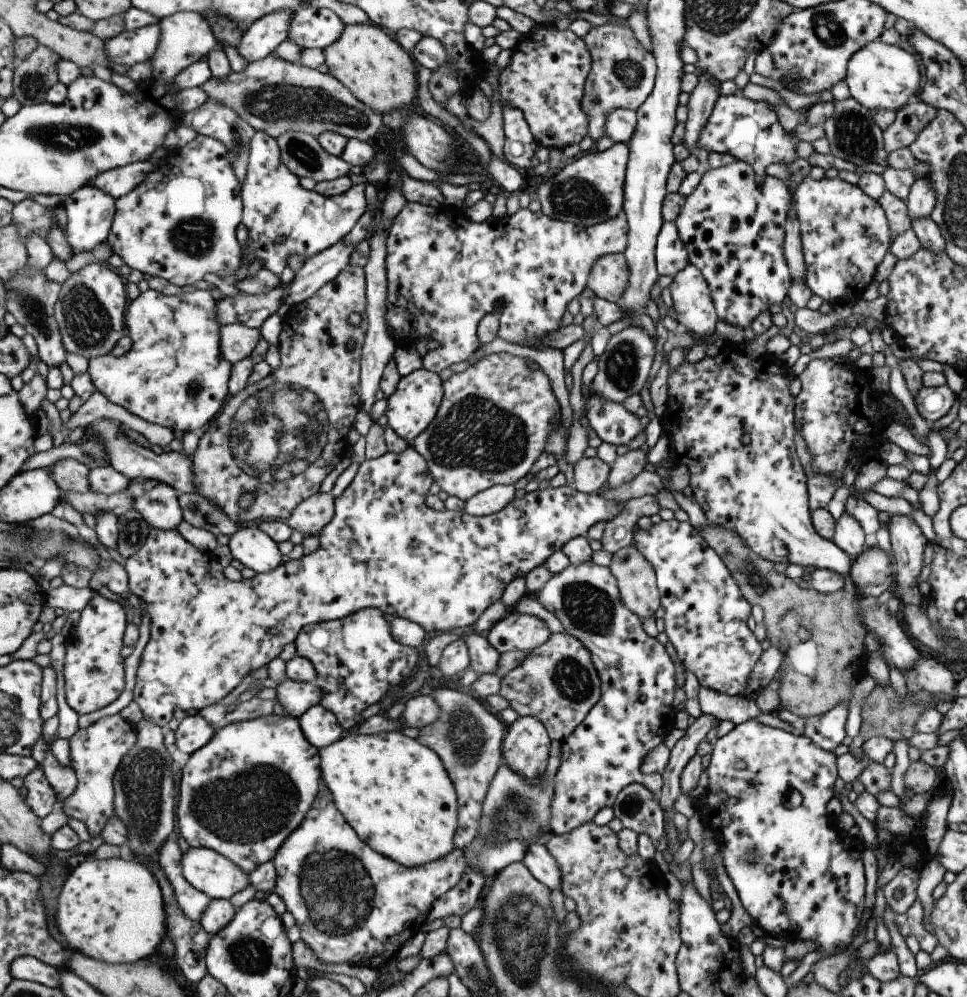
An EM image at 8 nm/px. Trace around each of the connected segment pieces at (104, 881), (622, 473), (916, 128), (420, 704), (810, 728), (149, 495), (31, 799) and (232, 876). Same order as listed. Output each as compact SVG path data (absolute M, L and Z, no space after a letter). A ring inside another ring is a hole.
M123 856L94 860L84 857L72 866L58 896L56 926L73 950L108 964L132 964L158 953L167 935L167 912L162 891L156 877L144 863Z
M644 446L640 449L625 450L623 455L613 462L608 475L607 484L610 488L618 488L622 484L634 480L645 468L649 448Z
M919 99L898 109L894 122L883 130L886 152L909 147L918 138L918 134L936 118L936 114L938 108Z
M413 694L404 700L405 709L400 720L410 728L422 728L434 724L440 718L440 706L432 695Z
M842 702L820 716L808 716L808 718L796 716L784 708L777 708L775 715L794 726L802 736L810 738L822 750L834 752L846 738L844 726L848 716L848 705L849 702Z
M144 479L131 487L134 497L134 510L142 515L151 528L174 530L183 520L183 512L179 505L179 493L172 486Z
M40 765L24 776L23 785L26 787L26 804L38 818L42 819L58 808L56 793Z
M190 847L182 855L180 864L184 878L211 899L232 898L250 885L250 873L212 849Z

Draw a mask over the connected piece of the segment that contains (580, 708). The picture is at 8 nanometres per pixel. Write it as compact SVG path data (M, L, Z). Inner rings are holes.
M552 632L542 646L530 651L518 668L503 676L500 694L520 717L538 718L551 740L562 742L600 700L600 686L600 677L588 649L571 634ZM534 686L538 686L540 692L534 692Z

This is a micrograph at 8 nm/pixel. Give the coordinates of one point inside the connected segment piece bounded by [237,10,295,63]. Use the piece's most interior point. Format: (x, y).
(263, 36)

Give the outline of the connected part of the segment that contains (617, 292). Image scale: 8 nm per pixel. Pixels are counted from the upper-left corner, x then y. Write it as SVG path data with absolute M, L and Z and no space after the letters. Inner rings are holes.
M608 254L596 260L588 274L587 287L596 297L618 302L628 288L628 264L624 254Z

